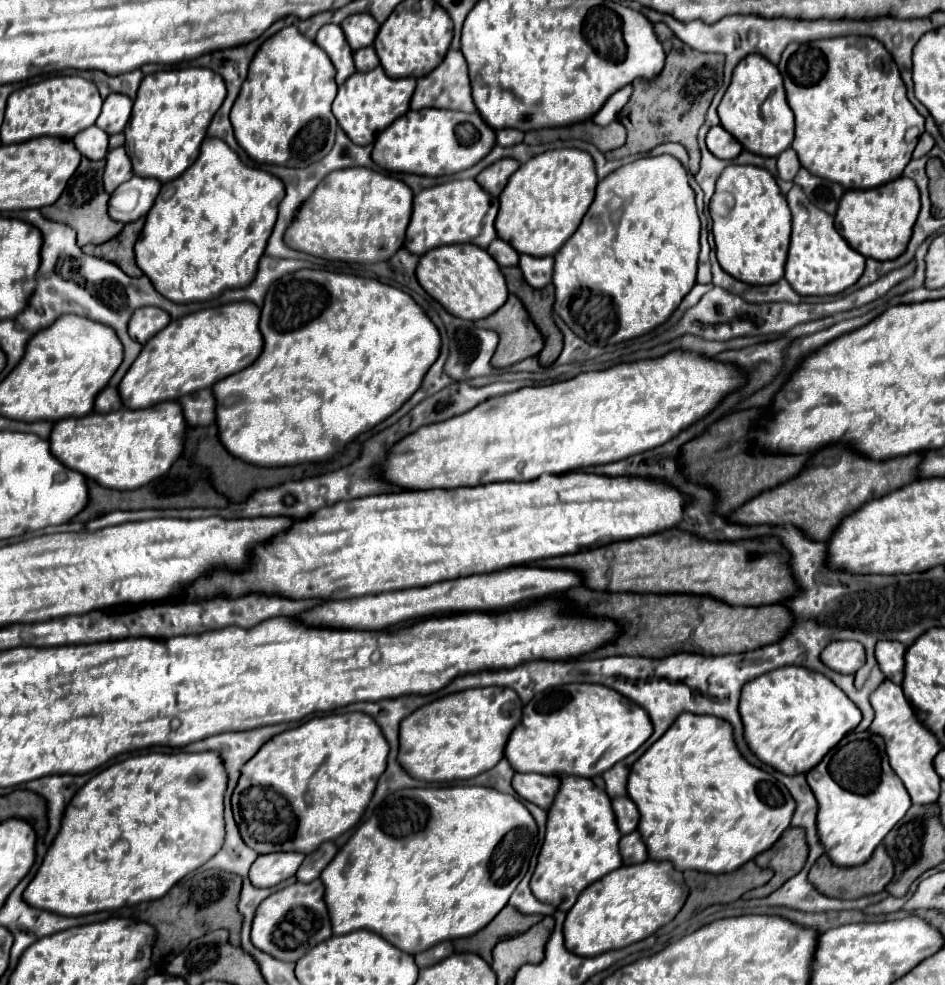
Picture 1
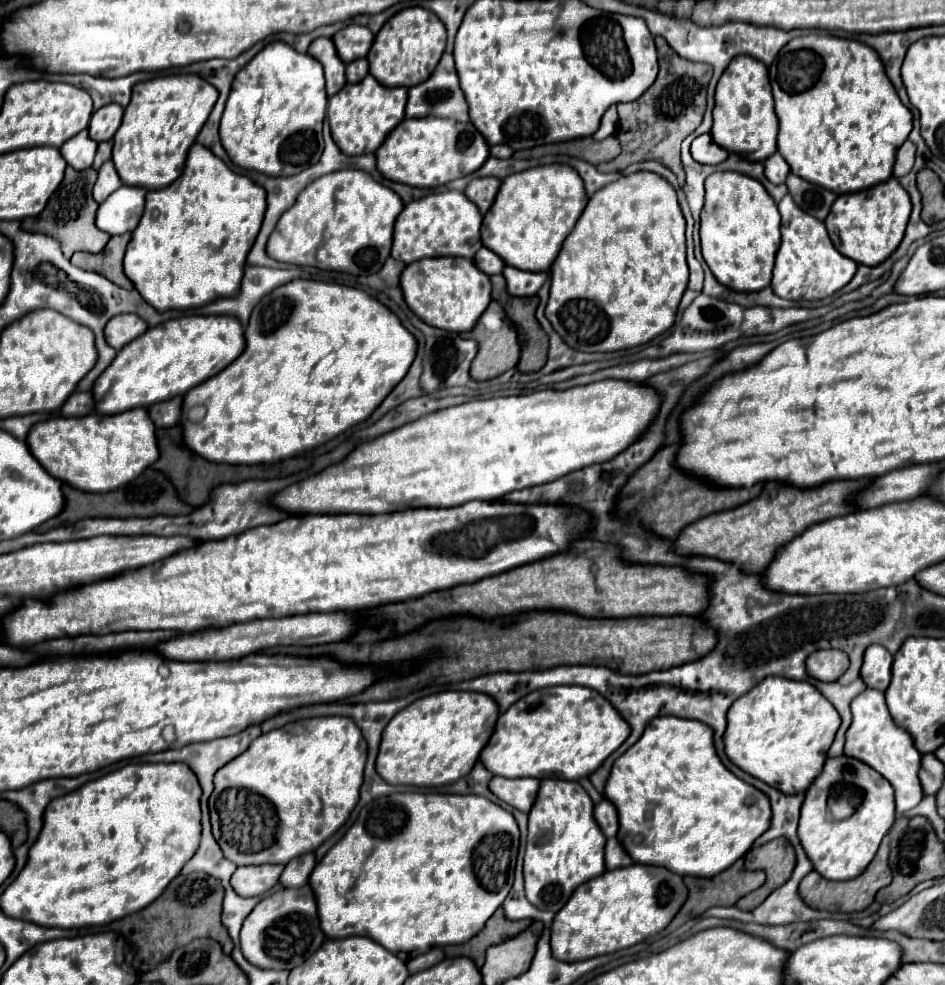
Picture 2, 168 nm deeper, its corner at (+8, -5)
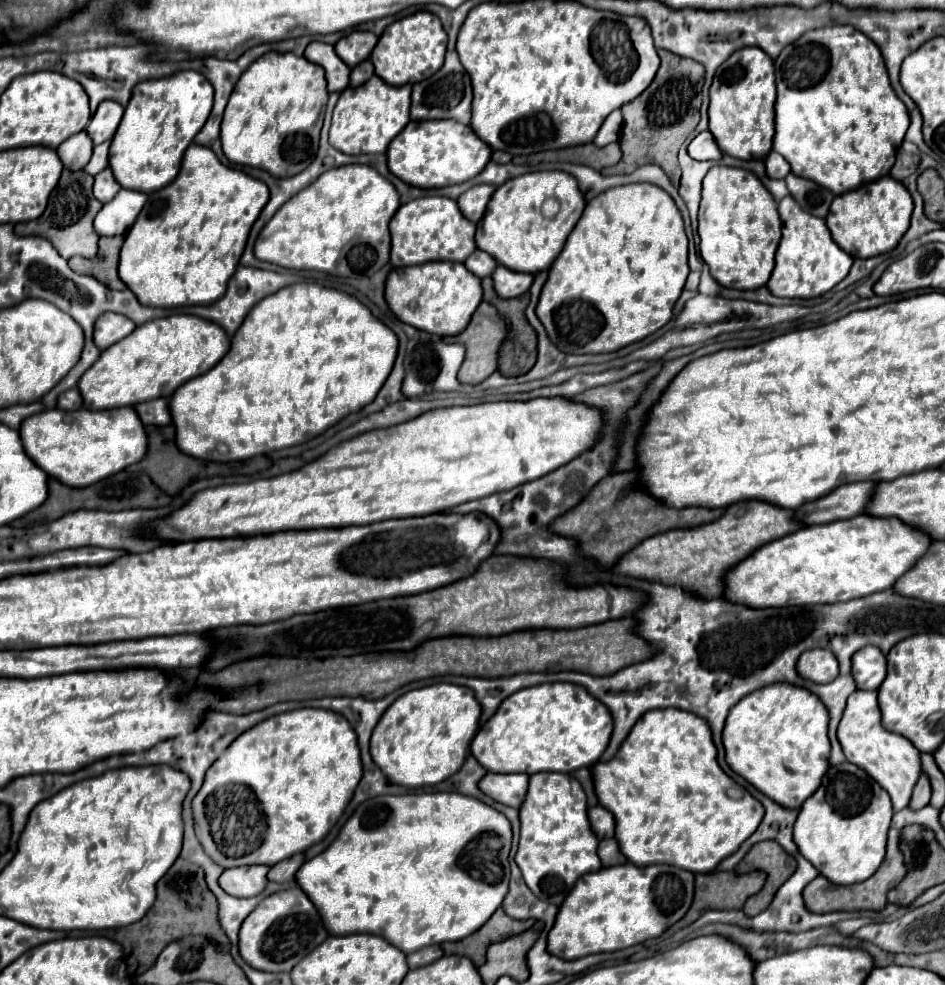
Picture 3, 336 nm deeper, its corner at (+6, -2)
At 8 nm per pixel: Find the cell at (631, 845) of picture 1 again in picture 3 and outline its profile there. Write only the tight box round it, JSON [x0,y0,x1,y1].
[598,838,626,866]

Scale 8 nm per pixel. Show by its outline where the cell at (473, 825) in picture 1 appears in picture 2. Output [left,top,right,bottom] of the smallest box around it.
[310,793,520,953]

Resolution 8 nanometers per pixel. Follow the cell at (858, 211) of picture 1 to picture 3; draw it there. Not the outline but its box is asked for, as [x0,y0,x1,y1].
[826,176,914,258]

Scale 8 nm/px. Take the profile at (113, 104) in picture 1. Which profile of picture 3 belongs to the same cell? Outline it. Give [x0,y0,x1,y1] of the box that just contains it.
[86,102,124,144]

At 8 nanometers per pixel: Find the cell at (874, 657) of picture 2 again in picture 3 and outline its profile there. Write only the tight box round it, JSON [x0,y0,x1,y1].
[852,646,888,690]

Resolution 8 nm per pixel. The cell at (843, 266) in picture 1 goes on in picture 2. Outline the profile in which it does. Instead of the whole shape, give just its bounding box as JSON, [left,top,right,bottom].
[772,195,856,301]

